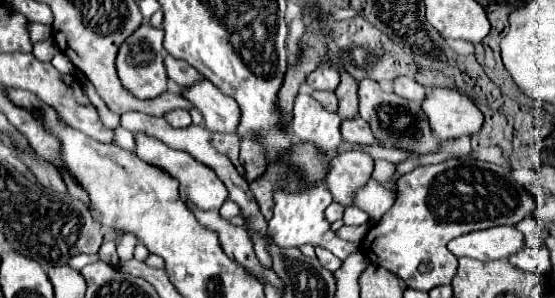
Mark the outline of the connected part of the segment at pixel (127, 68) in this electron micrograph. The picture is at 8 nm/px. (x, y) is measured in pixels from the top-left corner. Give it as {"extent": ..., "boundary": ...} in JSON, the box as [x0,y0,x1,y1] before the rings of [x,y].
{"extent":[117,20,167,100],"boundary":[[[145,20],[119,48],[117,72],[125,90],[139,100],[153,100],[167,90],[167,72],[163,66],[163,30],[149,26]]]}

